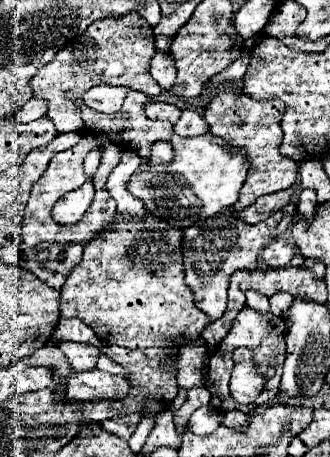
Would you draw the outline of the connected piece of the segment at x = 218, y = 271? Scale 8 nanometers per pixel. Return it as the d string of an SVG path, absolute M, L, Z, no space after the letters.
M297 192L293 194L293 200L285 208L281 208L275 214L271 214L267 220L263 220L259 224L247 224L247 222L237 220L229 212L219 212L217 216L209 218L209 220L203 220L201 224L193 224L193 226L189 226L189 228L183 230L183 264L185 264L185 272L187 272L185 282L195 292L195 304L197 304L197 308L203 308L203 312L211 318L211 322L217 320L217 318L221 318L223 312L225 312L225 306L227 306L227 288L229 288L231 276L237 270L257 270L257 258L259 258L259 254L263 252L263 248L267 244L271 244L277 236L281 236L287 230L287 226L293 220L295 210L297 210Z

